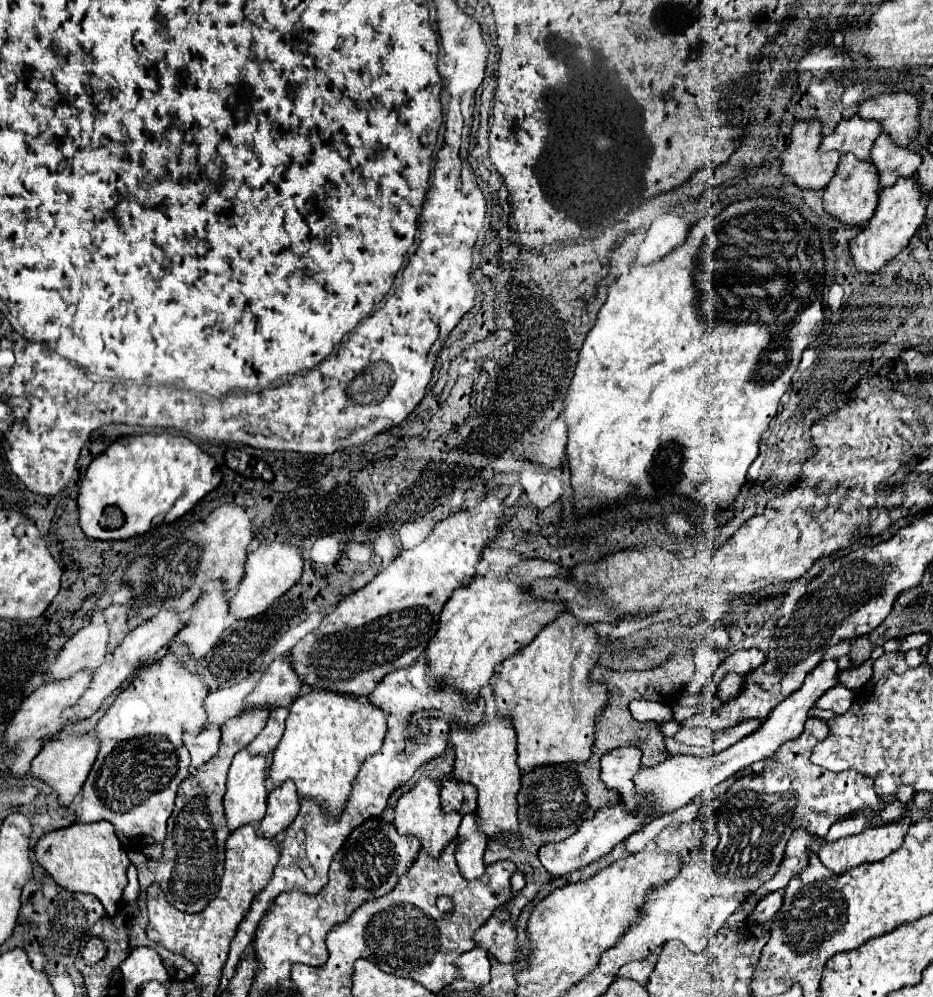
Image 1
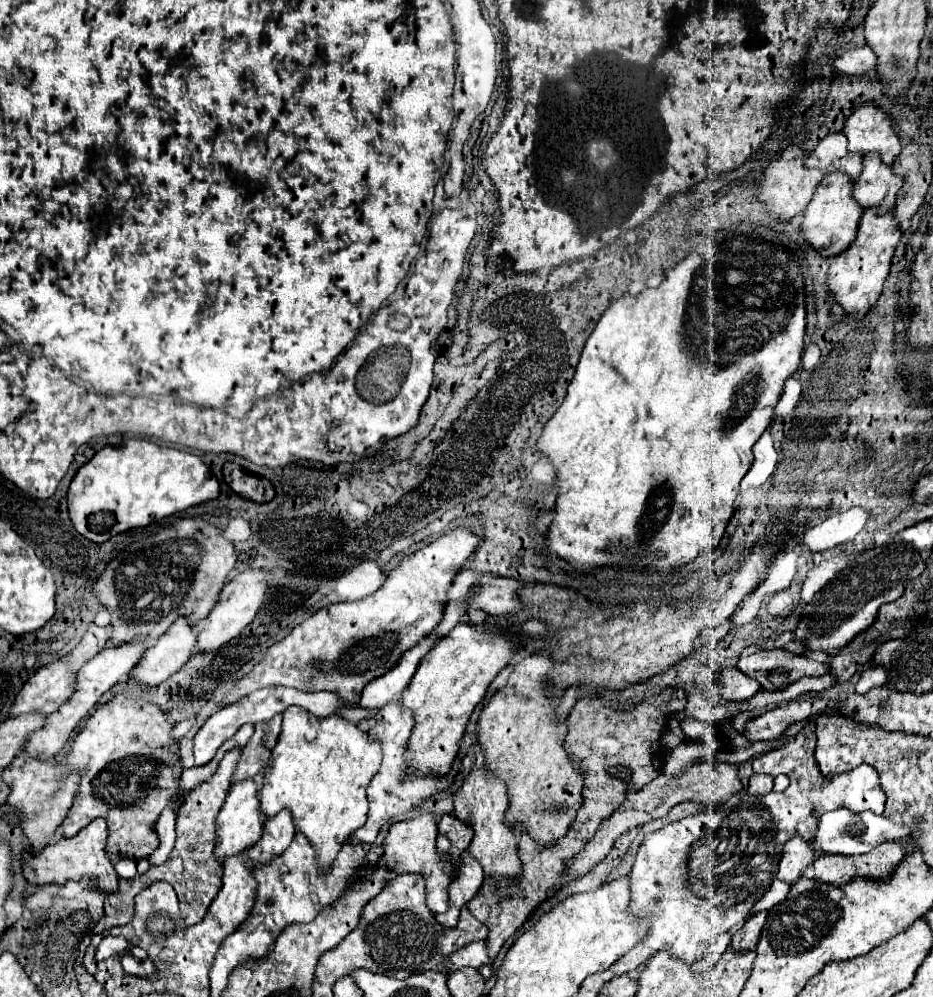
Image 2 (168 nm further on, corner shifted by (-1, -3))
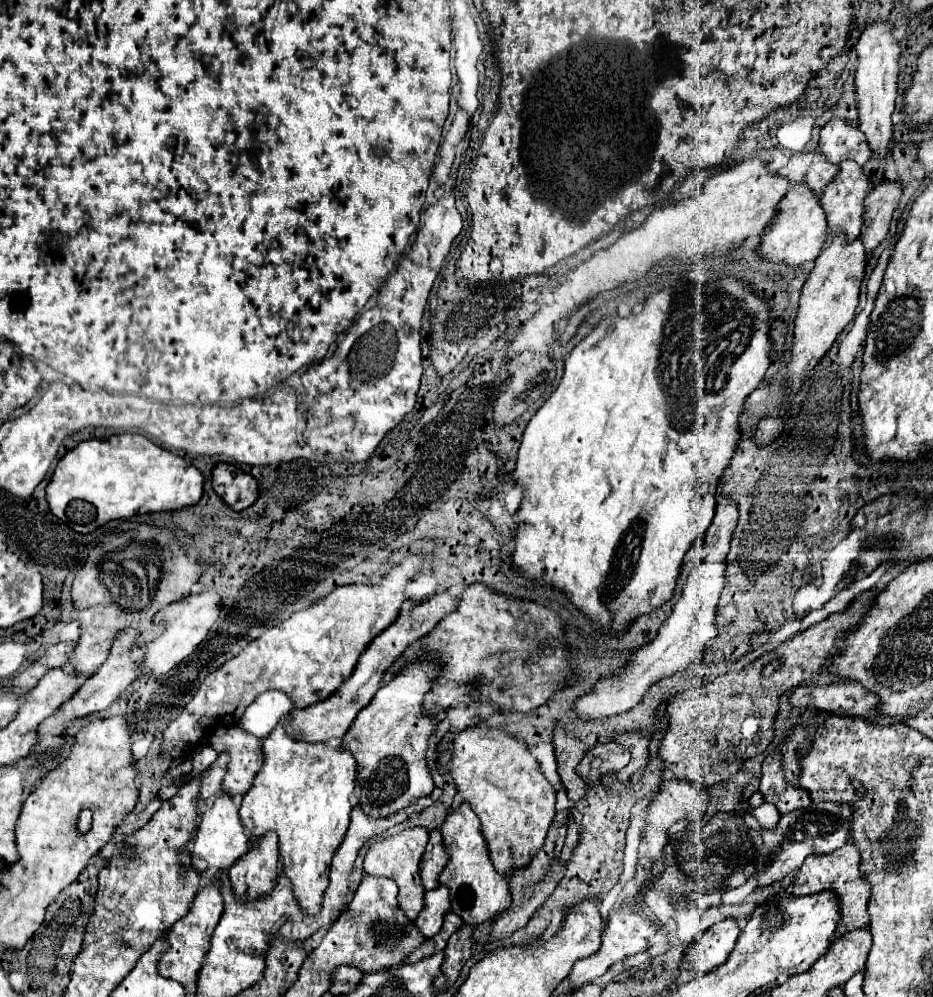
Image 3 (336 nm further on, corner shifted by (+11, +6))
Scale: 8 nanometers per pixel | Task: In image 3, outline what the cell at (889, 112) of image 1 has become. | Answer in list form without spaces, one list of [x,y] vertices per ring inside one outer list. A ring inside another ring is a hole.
[[[830,120],[820,130],[818,150],[832,164],[854,160],[858,166],[864,166],[872,156],[872,152],[868,150],[868,142],[864,142],[864,134],[860,134],[856,126],[850,126],[844,120]]]

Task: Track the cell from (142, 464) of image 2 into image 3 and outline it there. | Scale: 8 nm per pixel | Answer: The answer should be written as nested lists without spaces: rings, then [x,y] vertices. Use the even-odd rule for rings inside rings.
[[[118,434],[108,440],[86,440],[80,442],[74,450],[70,450],[54,470],[54,476],[46,488],[46,500],[54,516],[70,524],[72,530],[88,534],[110,520],[124,520],[136,514],[174,512],[194,506],[202,498],[202,484],[204,478],[198,468],[188,464],[184,458],[156,446],[146,436]]]

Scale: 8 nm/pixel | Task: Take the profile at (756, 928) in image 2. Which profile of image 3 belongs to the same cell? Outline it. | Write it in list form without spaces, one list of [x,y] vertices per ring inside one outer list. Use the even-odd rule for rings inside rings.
[[[730,918],[730,920],[722,920],[718,924],[714,924],[712,928],[708,928],[692,946],[692,950],[686,952],[686,960],[692,964],[694,974],[708,974],[714,968],[722,966],[736,940],[738,940],[738,924]]]

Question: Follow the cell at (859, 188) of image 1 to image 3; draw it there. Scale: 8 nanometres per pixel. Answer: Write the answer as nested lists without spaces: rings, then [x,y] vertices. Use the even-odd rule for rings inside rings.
[[[792,186],[788,194],[776,206],[774,218],[768,222],[766,230],[760,236],[760,244],[756,248],[758,256],[768,262],[782,262],[788,266],[800,266],[806,262],[814,262],[820,250],[826,248],[828,240],[828,224],[824,222],[824,210],[820,210],[820,202],[816,202],[816,194],[808,194],[808,190],[800,190],[800,186]]]

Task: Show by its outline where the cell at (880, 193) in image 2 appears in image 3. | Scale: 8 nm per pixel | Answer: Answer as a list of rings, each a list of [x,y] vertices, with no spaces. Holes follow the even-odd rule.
[[[840,162],[838,166],[838,174],[834,176],[834,180],[824,188],[822,196],[820,196],[820,206],[826,212],[826,220],[828,220],[828,234],[846,234],[848,242],[854,242],[860,236],[860,226],[862,226],[862,212],[864,212],[864,198],[870,192],[870,182],[868,178],[862,174],[862,168],[856,166],[854,162]]]

